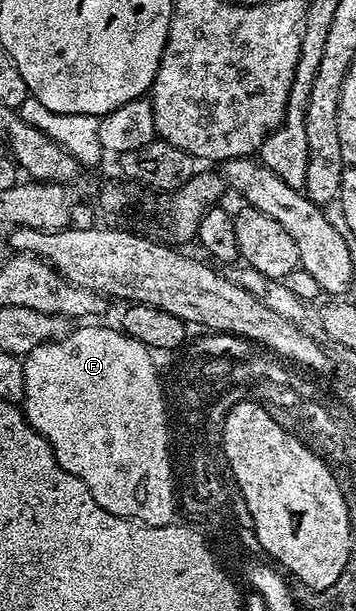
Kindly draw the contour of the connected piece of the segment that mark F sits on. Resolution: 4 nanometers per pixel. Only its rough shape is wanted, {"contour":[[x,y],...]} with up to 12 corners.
{"contour":[[76,325],[23,358],[26,425],[105,512],[170,526],[152,351]]}

